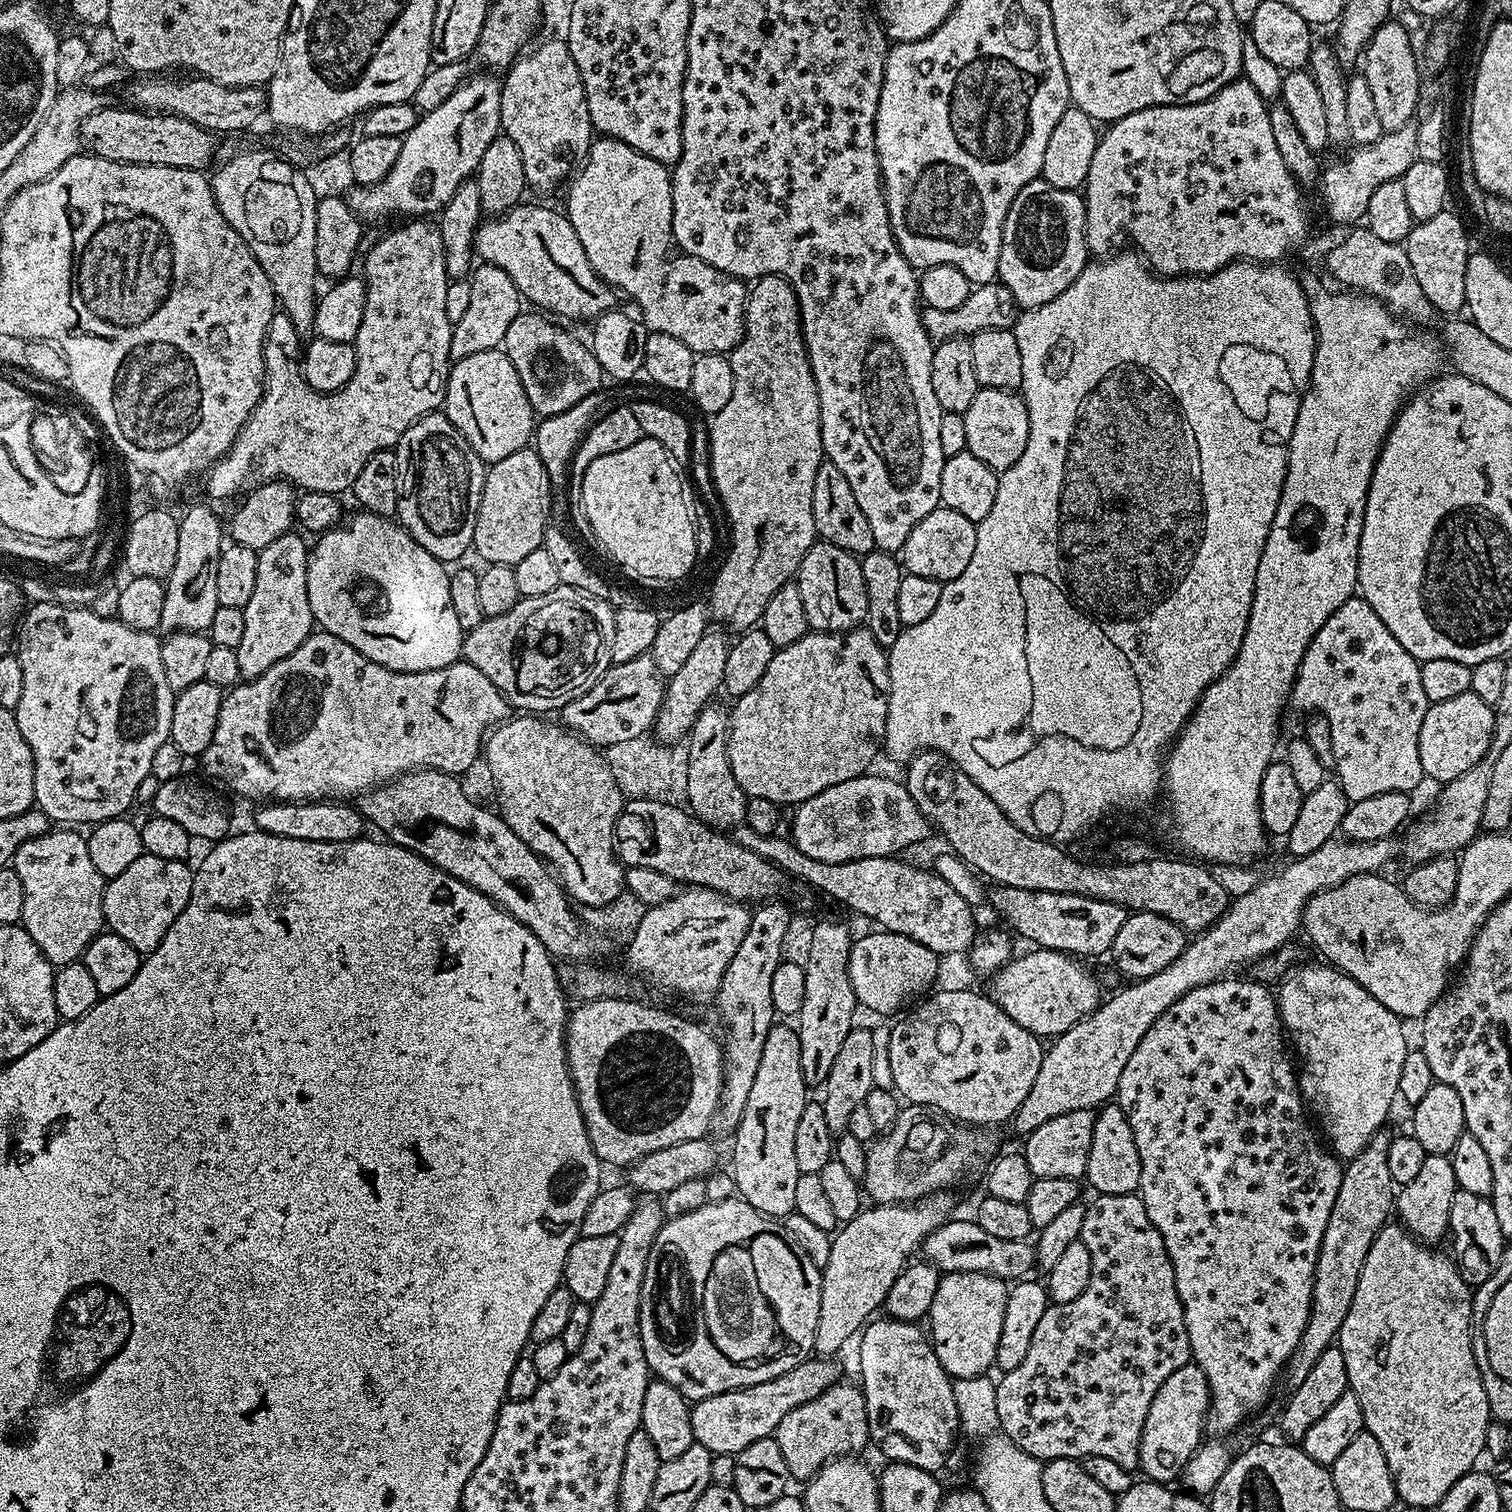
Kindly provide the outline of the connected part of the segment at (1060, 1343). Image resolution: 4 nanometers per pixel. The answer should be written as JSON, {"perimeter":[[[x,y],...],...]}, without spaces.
{"perimeter":[[[1136,1194],[1097,1195],[1093,1204],[1086,1207],[1086,1218],[1082,1218],[1080,1240],[1090,1250],[1090,1286],[1074,1298],[1074,1302],[1061,1304],[1049,1303],[1046,1314],[1038,1322],[1034,1330],[1034,1338],[1030,1341],[1030,1351],[1026,1359],[1014,1370],[1003,1373],[995,1381],[997,1394],[997,1412],[999,1431],[1007,1435],[1014,1446],[1020,1447],[1034,1459],[1041,1462],[1066,1458],[1067,1460],[1084,1461],[1088,1456],[1094,1458],[1111,1458],[1130,1473],[1140,1467],[1140,1439],[1142,1428],[1146,1426],[1146,1414],[1150,1411],[1150,1402],[1154,1402],[1154,1394],[1158,1394],[1158,1386],[1192,1359],[1190,1338],[1186,1334],[1186,1318],[1182,1310],[1182,1302],[1178,1298],[1178,1286],[1174,1282],[1174,1266],[1170,1262],[1170,1254],[1166,1250],[1166,1242],[1162,1242],[1162,1234],[1154,1230],[1154,1222],[1150,1222],[1150,1214],[1146,1214],[1146,1206]]]}

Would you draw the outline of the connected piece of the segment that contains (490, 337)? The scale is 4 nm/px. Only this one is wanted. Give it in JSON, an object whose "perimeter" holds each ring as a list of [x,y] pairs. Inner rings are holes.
{"perimeter":[[[477,263],[470,277],[470,307],[452,326],[450,354],[453,361],[470,358],[470,354],[482,354],[482,350],[500,348],[506,338],[506,330],[510,330],[510,322],[518,318],[521,310],[522,297],[518,286],[514,286],[514,278],[498,266]]]}

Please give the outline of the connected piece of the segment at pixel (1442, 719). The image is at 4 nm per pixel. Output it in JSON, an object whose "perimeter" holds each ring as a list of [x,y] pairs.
{"perimeter":[[[1474,693],[1458,694],[1450,702],[1429,704],[1426,718],[1422,718],[1422,730],[1418,734],[1418,758],[1422,758],[1422,770],[1429,781],[1447,782],[1466,774],[1486,754],[1492,741],[1496,713],[1493,705],[1482,702]]]}

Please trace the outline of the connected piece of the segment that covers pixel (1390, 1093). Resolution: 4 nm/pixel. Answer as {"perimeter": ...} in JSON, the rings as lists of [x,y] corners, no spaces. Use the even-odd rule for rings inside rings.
{"perimeter":[[[1319,963],[1312,964],[1301,972],[1293,971],[1279,981],[1276,1007],[1280,1009],[1280,1022],[1294,1052],[1296,1047],[1300,1094],[1307,1107],[1316,1111],[1321,1124],[1319,1127],[1322,1132],[1324,1127],[1323,1135],[1326,1140],[1328,1135],[1327,1143],[1331,1151],[1341,1161],[1347,1162],[1366,1147],[1374,1133],[1387,1125],[1384,1123],[1388,1120],[1388,1111],[1391,1110],[1392,1103],[1397,1103],[1398,1100],[1398,1077],[1402,1075],[1402,1062],[1406,1062],[1410,1044],[1404,1037],[1401,1017],[1386,1010],[1378,998],[1370,995],[1363,986],[1354,982],[1354,978],[1339,968]]]}

